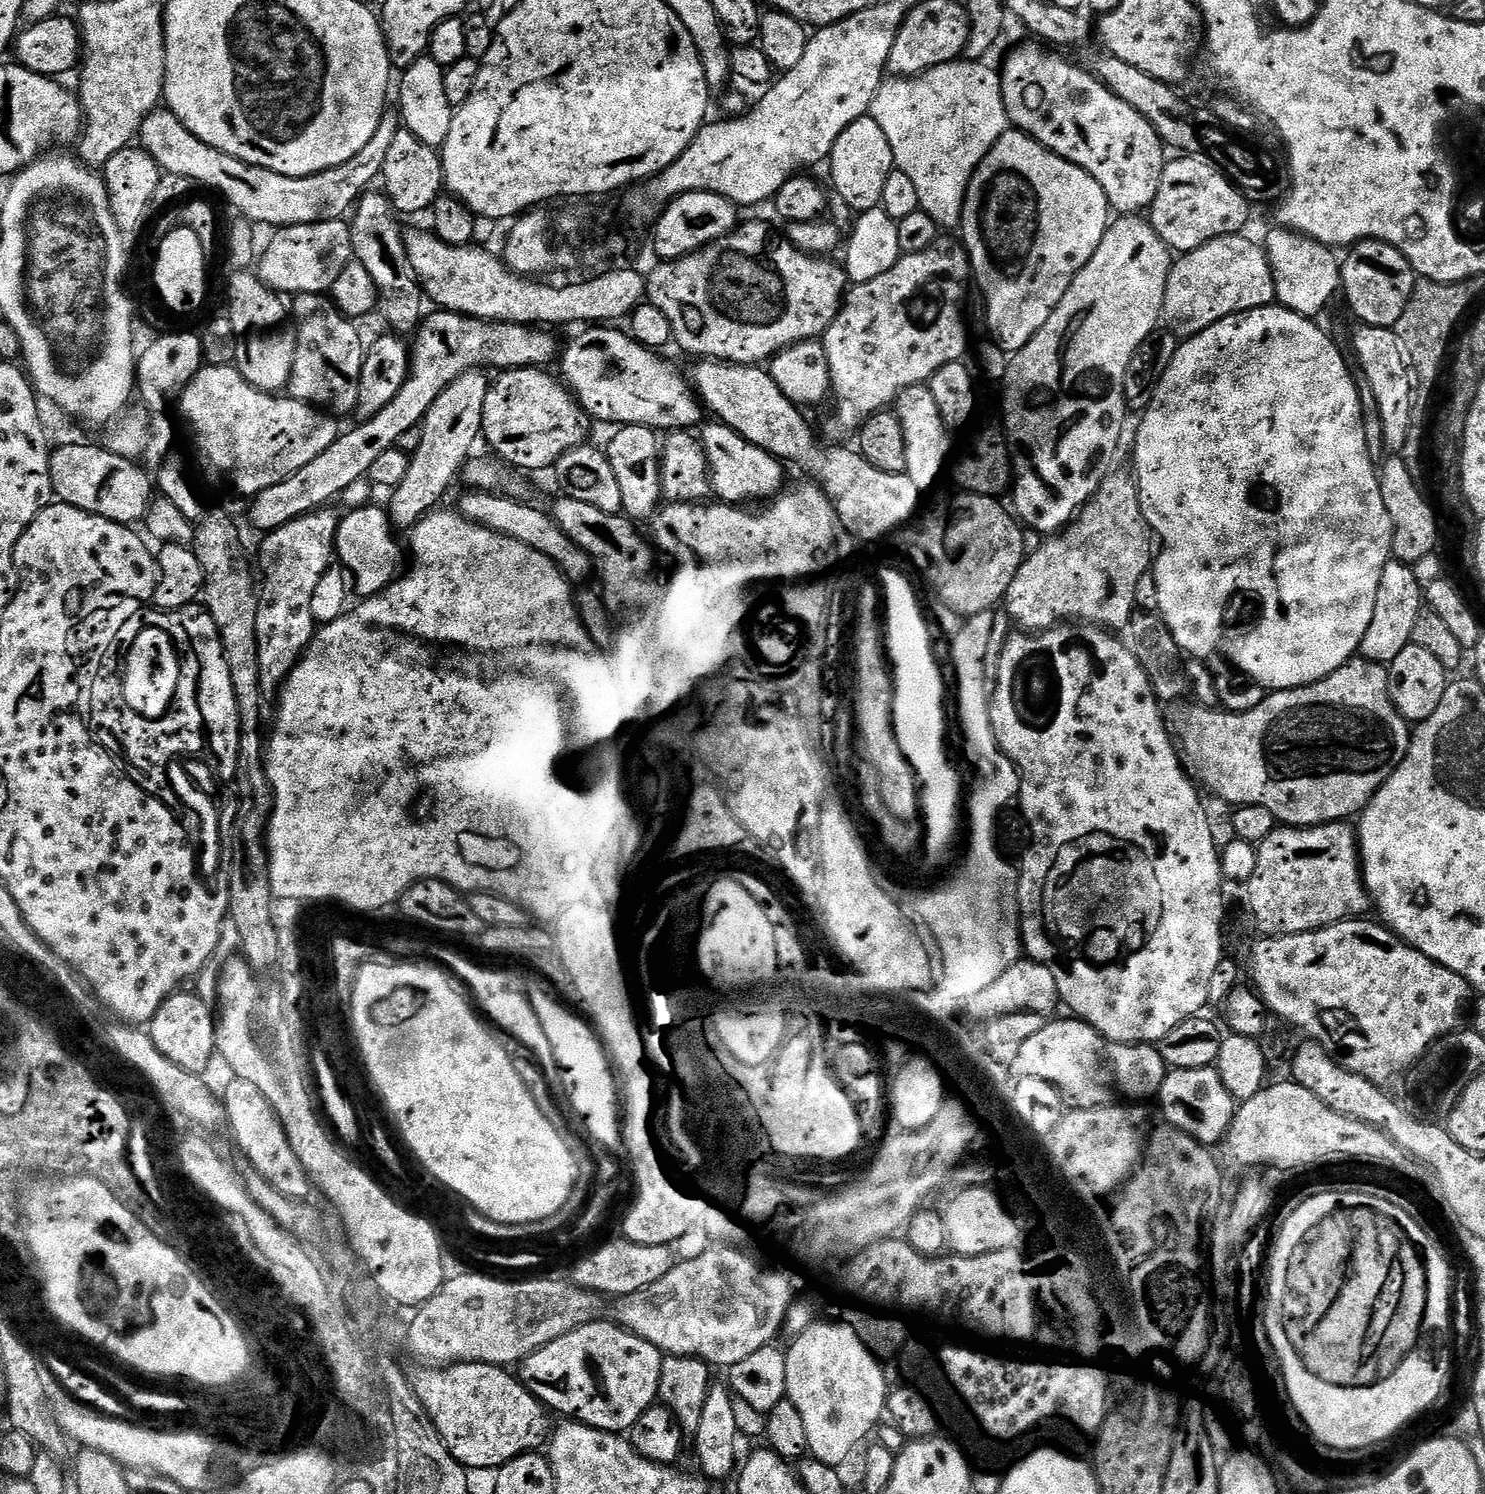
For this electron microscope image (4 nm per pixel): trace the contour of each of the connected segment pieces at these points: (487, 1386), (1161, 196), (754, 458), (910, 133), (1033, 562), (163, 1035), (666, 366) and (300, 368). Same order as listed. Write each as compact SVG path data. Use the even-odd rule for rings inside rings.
M453 1364L451 1366L441 1367L439 1370L428 1370L424 1377L420 1381L415 1381L414 1392L418 1397L420 1396L420 1404L424 1407L422 1409L423 1415L426 1417L427 1423L430 1425L431 1431L438 1437L439 1443L442 1448L452 1455L451 1459L456 1464L463 1466L465 1469L473 1470L472 1468L489 1468L489 1470L495 1470L501 1468L503 1464L508 1464L514 1458L531 1453L540 1444L540 1439L545 1439L544 1434L544 1420L540 1417L542 1413L541 1405L537 1404L536 1399L533 1396L529 1396L527 1392L520 1390L517 1391L517 1396L512 1396L512 1380L507 1376L505 1369L500 1366L493 1366L491 1364Z
M1180 154L1177 160L1169 159L1162 170L1162 182L1158 182L1158 194L1154 198L1150 209L1150 223L1152 229L1166 242L1166 246L1173 253L1183 254L1190 250L1198 250L1198 246L1206 246L1214 238L1223 236L1238 236L1245 231L1248 224L1248 204L1250 200L1231 179L1207 158L1199 155Z
M719 422L711 423L703 425L704 433L699 433L698 439L703 445L705 458L708 461L712 492L720 495L717 497L721 501L733 506L743 505L747 501L744 500L747 496L766 498L775 493L776 486L784 480L781 461L739 436L734 429L727 428Z
M961 58L926 70L920 76L885 79L874 98L870 115L874 122L878 122L878 126L882 126L886 142L890 142L893 165L902 174L907 174L918 189L920 211L930 214L930 218L934 218L941 229L959 229L964 219L964 199L974 170L982 158L986 158L994 142L998 142L1000 135L1010 128L999 71L995 67L992 69L988 62Z
M1121 470L1113 471L1091 500L1080 509L1075 520L1059 534L1053 535L1037 552L1025 555L1010 590L1003 603L1011 619L1021 624L1021 629L1032 634L1047 632L1061 622L1087 622L1092 626L1103 626L1108 630L1127 629L1137 611L1136 595L1144 575L1149 575L1154 564L1154 533L1140 501L1140 485L1131 475Z
M177 991L163 1001L148 1023L148 1033L152 1045L171 1064L200 1076L214 1056L216 1024L203 1004L184 991Z
M588 326L583 330L585 332L580 332L568 345L563 345L562 351L558 356L558 365L560 364L559 375L562 377L563 383L566 385L569 392L572 393L576 398L576 403L584 409L585 413L593 421L596 420L605 420L606 423L612 424L611 426L623 426L626 424L637 424L638 426L646 426L653 430L692 430L695 429L695 424L701 423L700 412L702 413L702 405L689 381L686 379L685 373L684 376L671 364L668 360L663 360L661 353L659 351L643 348L641 344L632 339L631 335L627 331L621 330L619 332L618 327L616 326Z
M302 294L290 304L290 316L296 319L292 369L288 378L287 395L303 404L311 404L329 413L355 413L356 378L360 374L362 344L349 317L341 314L327 295Z

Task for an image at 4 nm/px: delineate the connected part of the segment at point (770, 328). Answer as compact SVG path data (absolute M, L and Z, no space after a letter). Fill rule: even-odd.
M748 220L743 224L744 221L739 226L733 228L727 236L722 236L702 246L698 251L692 252L688 256L680 256L677 260L666 260L657 263L657 268L652 273L647 273L647 303L656 306L666 316L666 322L670 324L675 347L685 348L690 355L696 356L695 358L722 360L729 364L759 365L776 353L788 348L791 344L798 344L801 340L816 340L823 333L824 329L828 327L833 316L836 315L842 303L842 297L845 295L846 277L844 269L839 263L831 264L828 261L830 259L821 258L819 255L811 254L811 252L804 252L789 242L779 244L778 241L772 240L768 244L768 228L760 220Z

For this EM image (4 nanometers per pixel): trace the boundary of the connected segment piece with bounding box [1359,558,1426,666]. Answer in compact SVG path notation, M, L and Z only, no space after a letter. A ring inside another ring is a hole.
M1391 559L1382 570L1382 582L1378 586L1378 602L1374 606L1374 618L1370 618L1370 626L1360 643L1359 655L1365 660L1373 660L1375 664L1390 666L1402 650L1412 643L1414 626L1418 626L1418 618L1426 604L1426 592L1421 588L1415 570L1411 564L1403 564L1401 560Z

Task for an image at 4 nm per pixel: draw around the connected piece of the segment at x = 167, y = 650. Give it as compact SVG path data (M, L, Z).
M147 626L131 637L122 660L122 697L139 719L157 720L169 709L182 684L180 656L168 632Z

